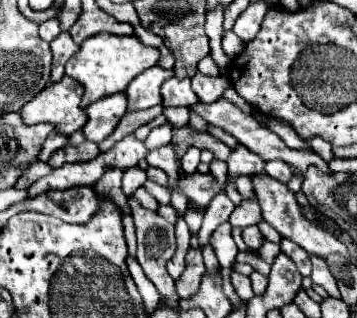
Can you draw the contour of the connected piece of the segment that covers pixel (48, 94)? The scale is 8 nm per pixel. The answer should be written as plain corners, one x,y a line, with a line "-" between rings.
63,77
39,91
19,115
25,125
51,123
61,135
71,135
85,125
85,113
79,107
81,97
81,85
75,79

